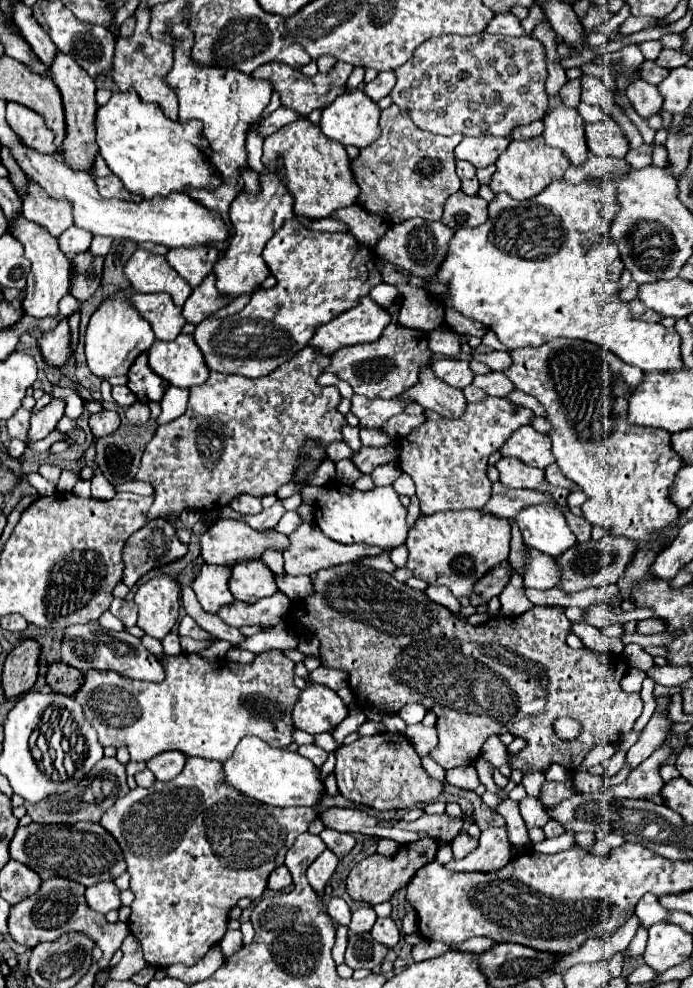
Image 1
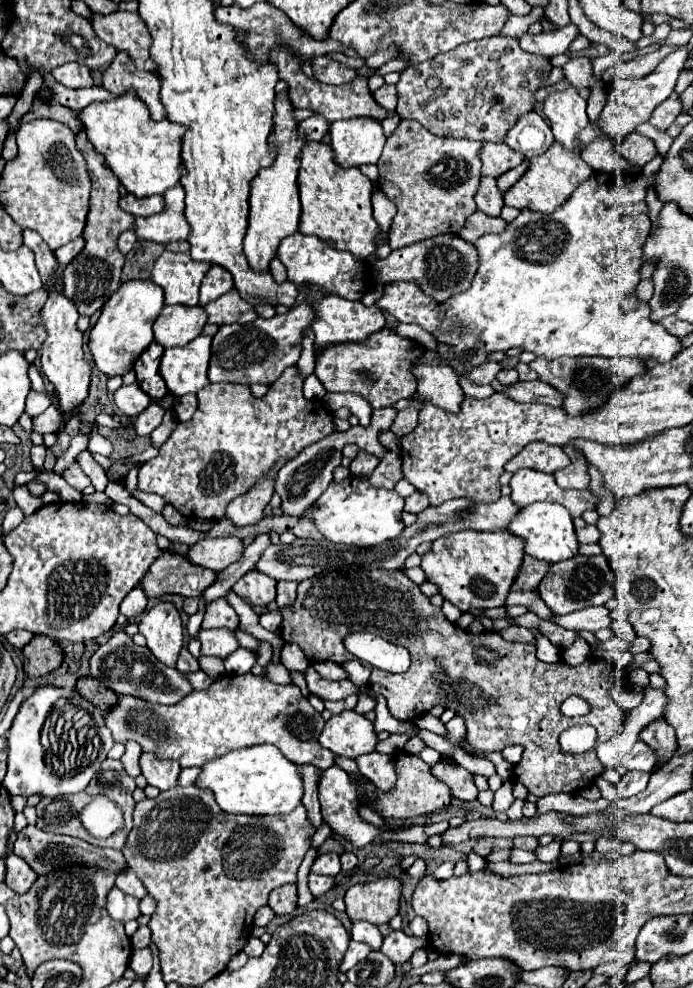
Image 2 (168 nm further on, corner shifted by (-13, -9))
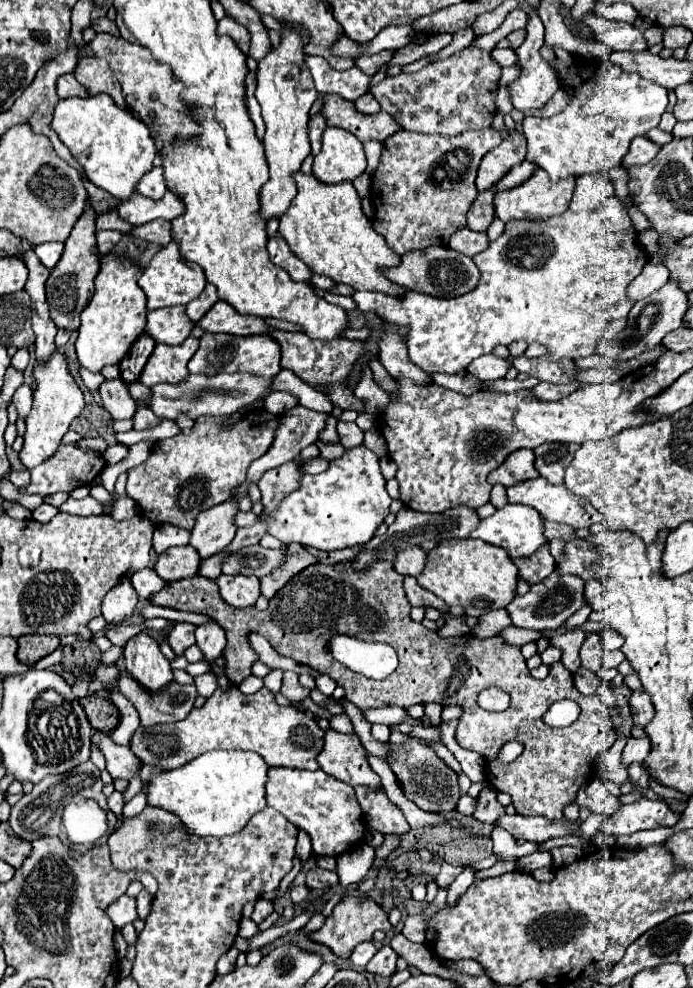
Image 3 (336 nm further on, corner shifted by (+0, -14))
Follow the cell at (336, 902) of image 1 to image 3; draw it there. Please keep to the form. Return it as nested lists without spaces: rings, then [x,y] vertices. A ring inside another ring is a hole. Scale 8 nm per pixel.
[[[365,941],[365,943],[359,943],[355,949],[353,949],[353,953],[351,953],[351,963],[357,967],[357,969],[363,969],[369,961],[371,961],[371,957],[377,953],[377,947],[371,943],[371,941]]]

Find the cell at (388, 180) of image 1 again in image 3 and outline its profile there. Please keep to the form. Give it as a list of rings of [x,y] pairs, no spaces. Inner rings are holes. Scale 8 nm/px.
[[[489,127],[467,131],[457,137],[421,135],[397,131],[383,143],[379,167],[371,175],[371,203],[375,207],[373,227],[397,255],[431,245],[447,245],[449,237],[467,225],[465,215],[477,197],[475,175],[483,155],[501,143],[499,133]]]

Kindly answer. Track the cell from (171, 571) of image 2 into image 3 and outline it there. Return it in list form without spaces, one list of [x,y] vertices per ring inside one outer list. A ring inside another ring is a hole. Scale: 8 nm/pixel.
[[[379,561],[375,565],[371,565],[369,569],[365,569],[363,573],[357,573],[351,569],[351,565],[345,563],[337,563],[337,565],[321,565],[315,563],[307,569],[303,569],[299,575],[295,575],[271,601],[269,607],[265,611],[257,611],[255,607],[245,607],[245,609],[237,609],[231,607],[227,603],[223,603],[223,597],[219,595],[219,587],[213,579],[195,575],[191,579],[179,579],[179,583],[165,583],[165,587],[157,593],[151,595],[151,603],[153,605],[161,605],[161,607],[173,607],[173,609],[181,609],[181,611],[199,611],[205,613],[209,617],[213,617],[225,631],[227,631],[227,647],[223,651],[225,659],[227,659],[227,677],[233,685],[239,685],[247,675],[251,675],[251,665],[257,661],[257,653],[249,647],[247,641],[247,633],[261,633],[279,655],[291,657],[297,663],[309,665],[315,671],[321,671],[325,675],[329,675],[331,679],[337,681],[337,685],[341,685],[347,691],[347,699],[357,705],[361,711],[369,711],[369,709],[377,709],[377,707],[411,707],[417,703],[439,703],[443,707],[447,705],[459,705],[463,709],[459,724],[456,730],[457,743],[469,751],[477,751],[486,759],[488,772],[487,780],[499,792],[509,793],[513,799],[513,805],[517,809],[519,815],[541,815],[545,819],[561,819],[563,817],[563,807],[569,805],[575,799],[575,791],[579,791],[579,787],[583,783],[589,781],[591,777],[591,767],[593,761],[605,753],[613,743],[615,743],[615,727],[611,723],[609,711],[607,707],[597,701],[597,697],[585,697],[583,693],[577,691],[575,683],[573,683],[573,675],[563,667],[563,663],[553,663],[549,677],[545,679],[535,679],[527,665],[525,659],[519,651],[519,647],[505,643],[501,637],[489,637],[489,639],[479,639],[475,635],[463,635],[463,637],[439,637],[437,633],[429,631],[427,627],[423,627],[421,623],[415,623],[409,617],[409,601],[405,597],[403,591],[403,577],[393,569],[393,563],[389,561]],[[343,633],[343,635],[353,635],[359,637],[363,641],[381,641],[381,643],[389,643],[397,655],[399,655],[399,667],[397,671],[383,679],[383,681],[373,681],[367,677],[357,677],[357,673],[349,671],[347,667],[343,667],[341,663],[337,663],[333,659],[333,655],[327,649],[327,643],[333,635]],[[485,687],[499,687],[503,691],[507,691],[511,695],[511,705],[509,709],[505,709],[503,713],[487,713],[477,705],[477,695],[485,689]],[[559,699],[573,699],[575,703],[579,703],[581,707],[581,715],[579,719],[565,727],[565,729],[555,729],[543,723],[543,713],[549,709],[549,705],[553,701]],[[509,739],[517,739],[525,745],[523,753],[511,761],[511,763],[501,764],[493,761],[493,757],[497,755],[497,751],[501,749],[503,743],[507,743]]]

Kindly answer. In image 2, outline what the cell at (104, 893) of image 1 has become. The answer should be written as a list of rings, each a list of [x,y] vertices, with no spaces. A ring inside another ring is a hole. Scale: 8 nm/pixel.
[[[114,888],[110,894],[108,894],[108,914],[114,918],[114,920],[120,920],[120,922],[128,922],[128,920],[136,920],[140,916],[140,908],[138,908],[138,898],[134,896],[128,896],[124,894],[122,890]]]

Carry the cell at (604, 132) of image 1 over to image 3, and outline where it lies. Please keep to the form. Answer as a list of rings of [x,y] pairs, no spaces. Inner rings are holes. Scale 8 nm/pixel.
[[[635,137],[629,145],[627,155],[623,157],[623,167],[633,167],[633,165],[645,165],[649,163],[659,151],[659,145],[649,141],[647,137]]]

